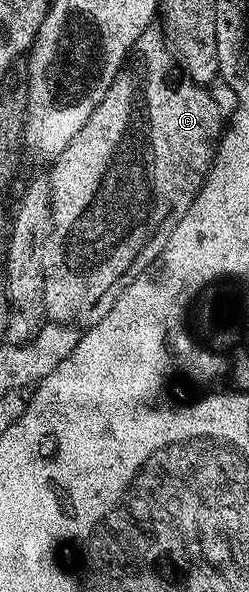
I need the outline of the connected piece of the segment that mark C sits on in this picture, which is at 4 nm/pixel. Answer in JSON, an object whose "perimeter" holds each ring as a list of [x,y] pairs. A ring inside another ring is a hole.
{"perimeter":[[[149,27],[134,43],[114,83],[86,119],[86,127],[51,162],[52,173],[47,179],[52,188],[52,230],[42,249],[49,322],[73,327],[97,325],[116,301],[118,286],[133,281],[156,263],[168,236],[204,186],[221,132],[222,116],[209,90],[182,72],[163,32]]]}

